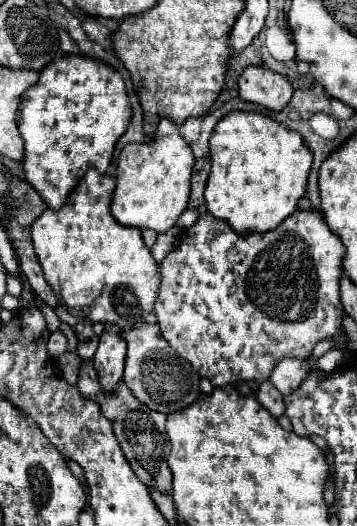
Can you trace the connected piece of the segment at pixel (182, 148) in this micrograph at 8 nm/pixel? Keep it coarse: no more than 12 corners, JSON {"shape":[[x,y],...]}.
{"shape":[[162,119],[120,153],[112,215],[164,233],[188,207],[194,153]]}

